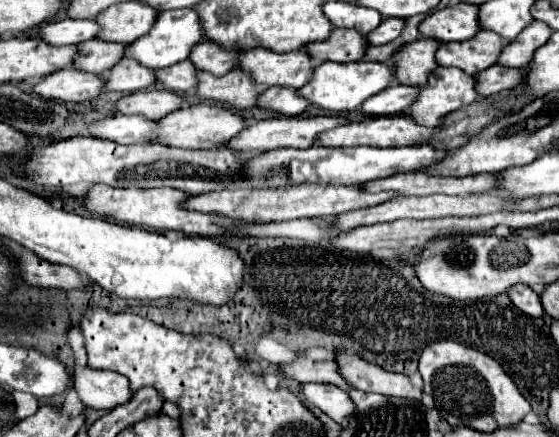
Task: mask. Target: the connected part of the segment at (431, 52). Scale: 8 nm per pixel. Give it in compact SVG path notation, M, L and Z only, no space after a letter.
M419 38L411 44L405 44L395 60L399 66L399 82L411 86L427 86L429 74L439 66L435 52L439 48L437 40Z

